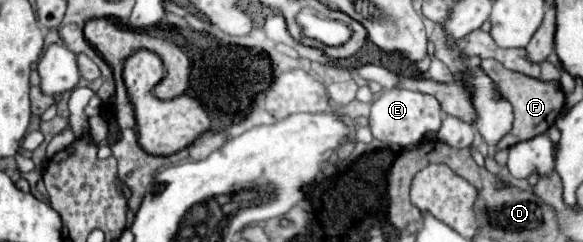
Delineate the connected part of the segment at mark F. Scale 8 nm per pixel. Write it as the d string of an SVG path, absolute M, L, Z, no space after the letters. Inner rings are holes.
M484 60L482 68L490 74L490 78L494 78L494 82L498 82L498 88L502 90L502 94L506 94L506 98L510 98L510 102L514 106L514 126L512 126L510 134L506 134L506 138L502 138L502 142L498 144L498 150L510 148L518 142L524 142L538 134L544 134L556 122L558 114L564 108L564 92L562 92L560 82L556 82L556 80L544 82L544 80L530 78L522 72L504 68L498 60Z

